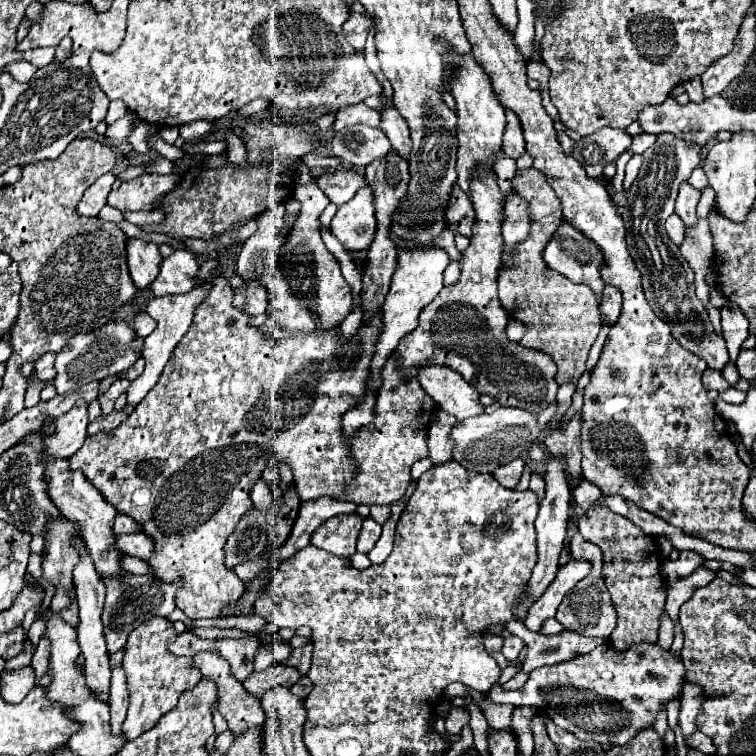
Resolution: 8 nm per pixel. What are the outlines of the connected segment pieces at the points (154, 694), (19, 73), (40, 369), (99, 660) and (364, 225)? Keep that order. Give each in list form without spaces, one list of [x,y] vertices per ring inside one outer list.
[[[151,618],[151,622],[145,628],[135,628],[129,638],[127,644],[123,648],[125,656],[123,656],[123,672],[127,676],[127,688],[129,688],[129,712],[127,718],[123,722],[123,734],[127,740],[135,740],[139,734],[147,732],[151,726],[155,726],[155,722],[169,712],[177,698],[195,688],[195,684],[201,680],[199,670],[195,670],[191,664],[191,658],[185,656],[175,656],[169,650],[169,644],[175,642],[177,632],[173,628],[173,622],[167,618]]]
[[[11,62],[11,66],[5,66],[3,70],[11,72],[17,82],[27,82],[35,76],[35,70],[27,70],[27,62],[17,62],[17,64]]]
[[[47,352],[43,354],[39,360],[35,360],[35,370],[33,374],[27,378],[27,382],[43,382],[43,384],[51,384],[53,378],[55,378],[55,352]]]
[[[75,540],[75,546],[79,546],[79,552],[83,554],[83,560],[79,566],[75,566],[75,588],[77,588],[77,602],[79,602],[79,628],[77,628],[77,640],[81,648],[81,656],[85,658],[83,672],[87,678],[87,686],[101,696],[103,702],[107,702],[107,690],[109,690],[109,680],[111,680],[111,670],[109,670],[109,654],[107,654],[107,642],[103,634],[103,624],[101,624],[101,612],[103,612],[103,602],[105,602],[105,584],[101,578],[95,574],[95,566],[87,554],[87,548],[81,540]]]
[[[369,186],[361,188],[345,206],[337,210],[329,230],[347,250],[365,250],[371,246],[377,220]]]

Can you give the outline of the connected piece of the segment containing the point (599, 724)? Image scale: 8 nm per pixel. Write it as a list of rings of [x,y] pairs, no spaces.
[[[639,642],[629,646],[627,650],[613,650],[613,646],[599,646],[589,654],[577,656],[573,660],[553,664],[553,666],[541,666],[533,670],[525,686],[515,692],[503,692],[501,702],[513,704],[513,706],[543,708],[559,728],[573,732],[579,740],[593,740],[597,744],[623,746],[631,742],[639,732],[653,726],[657,714],[671,700],[679,698],[683,682],[685,682],[683,660],[675,658],[671,650],[663,650],[659,642],[653,642],[653,644]]]

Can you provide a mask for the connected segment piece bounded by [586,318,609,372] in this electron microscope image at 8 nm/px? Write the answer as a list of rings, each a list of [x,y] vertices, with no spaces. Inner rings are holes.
[[[601,318],[601,332],[599,332],[599,336],[597,336],[595,344],[591,346],[591,352],[589,352],[589,360],[586,362],[587,372],[591,372],[591,370],[593,370],[593,366],[597,364],[597,360],[599,360],[599,354],[601,354],[601,348],[603,348],[603,344],[605,344],[605,340],[607,340],[607,334],[609,334],[609,326],[607,326],[607,320],[605,320],[605,318]]]

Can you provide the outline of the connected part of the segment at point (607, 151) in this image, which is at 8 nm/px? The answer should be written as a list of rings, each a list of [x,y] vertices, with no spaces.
[[[603,128],[575,144],[573,156],[589,178],[599,178],[607,164],[615,162],[631,146],[631,136],[623,128]]]

